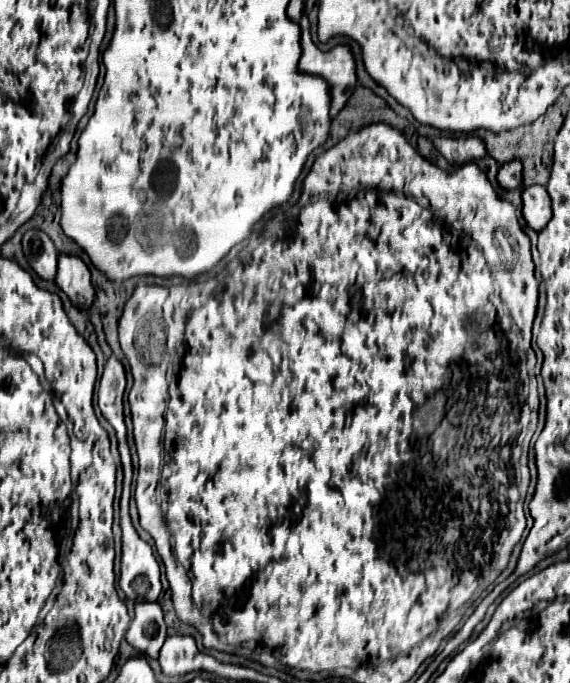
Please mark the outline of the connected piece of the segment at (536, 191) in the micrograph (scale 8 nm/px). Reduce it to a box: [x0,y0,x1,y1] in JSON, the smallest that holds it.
[522,185,552,233]

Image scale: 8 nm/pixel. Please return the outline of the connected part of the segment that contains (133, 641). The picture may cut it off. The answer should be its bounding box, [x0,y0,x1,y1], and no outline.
[126,603,166,657]

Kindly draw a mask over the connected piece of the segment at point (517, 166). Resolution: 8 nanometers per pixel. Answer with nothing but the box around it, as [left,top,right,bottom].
[498,159,522,189]

